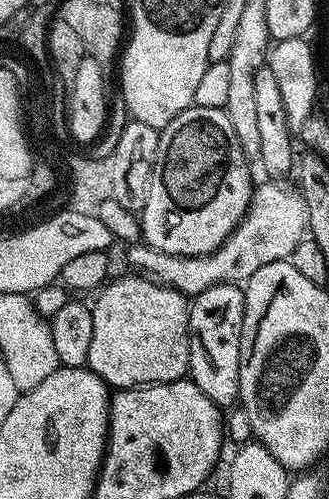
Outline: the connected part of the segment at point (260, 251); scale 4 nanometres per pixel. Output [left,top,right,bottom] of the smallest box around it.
[126,178,308,298]

